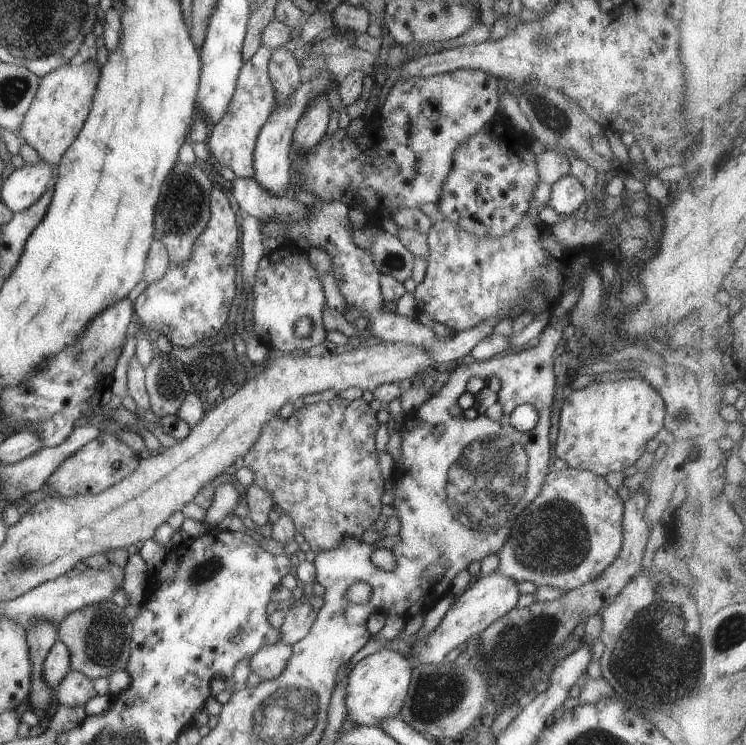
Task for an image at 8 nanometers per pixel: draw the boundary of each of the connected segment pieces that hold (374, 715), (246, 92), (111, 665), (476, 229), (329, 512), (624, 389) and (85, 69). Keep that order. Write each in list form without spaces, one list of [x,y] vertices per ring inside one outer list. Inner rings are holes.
[[[377,650],[365,658],[361,658],[347,675],[345,688],[346,718],[350,718],[355,725],[376,727],[385,717],[398,715],[409,689],[412,674],[411,660],[399,652],[391,650]]]
[[[262,45],[247,61],[242,62],[236,79],[236,88],[226,109],[225,115],[219,120],[207,137],[207,149],[221,166],[226,166],[233,171],[235,177],[245,179],[254,178],[252,166],[254,145],[269,117],[272,107],[276,102],[271,82],[268,78],[268,59],[271,52]]]
[[[108,601],[91,604],[70,613],[58,626],[57,638],[68,649],[69,670],[81,672],[86,678],[108,678],[116,671],[125,670],[130,656],[132,627],[123,610]]]
[[[498,108],[496,114],[482,130],[465,140],[453,154],[453,163],[436,208],[443,219],[451,220],[458,228],[485,239],[497,239],[504,236],[519,223],[526,214],[527,206],[533,199],[532,193],[538,181],[534,154],[530,152],[531,139],[520,133],[510,124],[509,118]]]
[[[336,395],[328,402],[317,402],[312,405],[304,405],[298,410],[293,410],[293,413],[286,420],[280,419],[279,416],[276,415],[262,427],[260,436],[242,457],[243,465],[253,472],[254,480],[252,484],[269,492],[273,503],[281,509],[282,513],[289,514],[295,530],[301,533],[304,542],[307,542],[310,550],[315,553],[315,555],[319,555],[321,552],[329,551],[330,549],[335,549],[346,537],[360,539],[363,532],[370,529],[370,526],[379,515],[382,506],[379,499],[385,488],[387,488],[387,480],[384,470],[385,462],[383,456],[375,449],[375,433],[378,426],[376,413],[371,410],[368,404],[365,404],[361,398],[348,402],[341,401]]]
[[[641,378],[589,383],[579,390],[569,391],[559,410],[559,431],[553,452],[573,469],[586,469],[597,475],[626,470],[645,451],[645,445],[664,428],[665,410],[661,396]]]
[[[74,59],[39,78],[17,136],[45,163],[57,166],[65,150],[74,142],[90,110],[99,74],[98,65],[93,60]]]

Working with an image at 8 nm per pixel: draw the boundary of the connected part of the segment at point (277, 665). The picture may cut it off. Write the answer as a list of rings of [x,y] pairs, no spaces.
[[[281,642],[268,645],[249,658],[249,667],[262,680],[273,679],[283,672],[291,654],[291,645]]]

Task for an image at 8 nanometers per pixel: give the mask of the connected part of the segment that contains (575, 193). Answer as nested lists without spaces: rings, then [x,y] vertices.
[[[567,174],[551,184],[551,193],[546,205],[553,209],[557,215],[564,214],[567,216],[571,212],[575,212],[584,202],[583,186],[577,178]]]

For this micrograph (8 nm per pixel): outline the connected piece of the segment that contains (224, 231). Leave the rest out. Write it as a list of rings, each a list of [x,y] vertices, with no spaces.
[[[216,187],[210,188],[210,220],[206,225],[206,228],[201,232],[201,235],[194,241],[194,246],[192,247],[192,252],[190,253],[190,258],[183,265],[169,265],[167,272],[163,274],[163,277],[160,280],[154,281],[146,286],[146,288],[137,296],[135,300],[135,304],[133,306],[134,313],[137,315],[138,321],[141,323],[141,328],[146,331],[157,330],[162,336],[166,337],[166,340],[172,346],[179,347],[191,347],[191,344],[194,342],[199,342],[203,339],[209,339],[214,341],[219,338],[218,332],[225,324],[227,320],[227,314],[229,314],[229,309],[231,307],[231,302],[233,300],[233,296],[235,296],[235,260],[237,260],[237,256],[239,256],[239,238],[237,238],[237,226],[235,226],[235,216],[233,214],[233,210],[231,210],[231,206],[229,206],[227,198],[223,196],[222,190]]]

